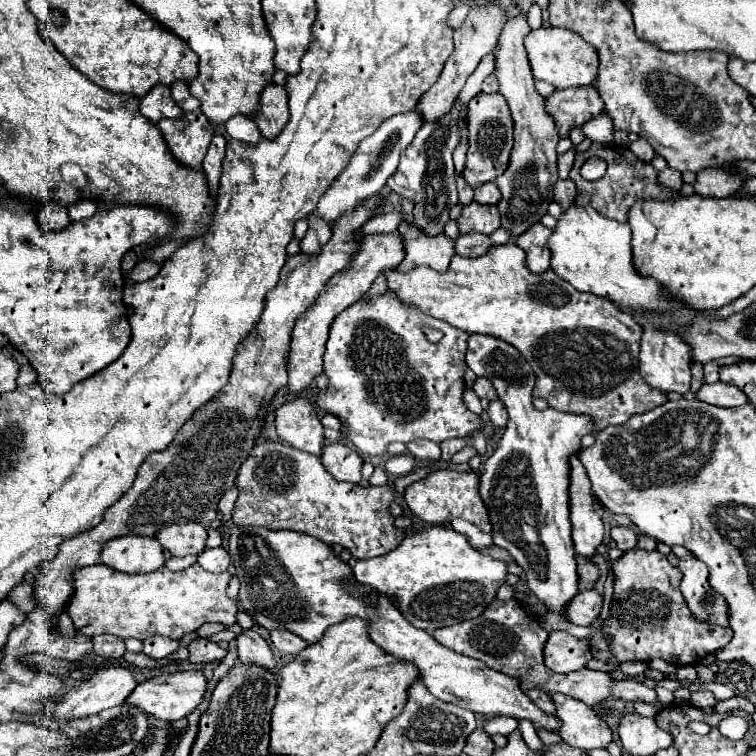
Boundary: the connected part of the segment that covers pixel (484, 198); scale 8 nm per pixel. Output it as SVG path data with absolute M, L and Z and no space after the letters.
M486 182L486 184L480 184L474 188L474 200L476 202L482 202L482 204L498 204L500 200L500 190L494 182Z

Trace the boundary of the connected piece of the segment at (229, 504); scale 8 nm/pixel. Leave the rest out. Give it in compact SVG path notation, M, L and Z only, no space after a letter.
M236 486L230 490L230 492L226 492L226 496L222 496L222 500L220 500L220 512L222 512L222 516L226 518L226 520L230 520L230 514L232 514L232 508L234 508L234 502L236 502Z

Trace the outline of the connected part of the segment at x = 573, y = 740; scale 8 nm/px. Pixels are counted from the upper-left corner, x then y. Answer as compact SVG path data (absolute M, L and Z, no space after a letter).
M550 694L556 712L554 716L562 722L558 728L558 736L582 750L592 750L592 748L606 748L612 742L612 732L608 724L582 700L566 696L566 694Z

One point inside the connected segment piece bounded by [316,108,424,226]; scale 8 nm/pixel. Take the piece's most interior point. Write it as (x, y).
(376, 159)

